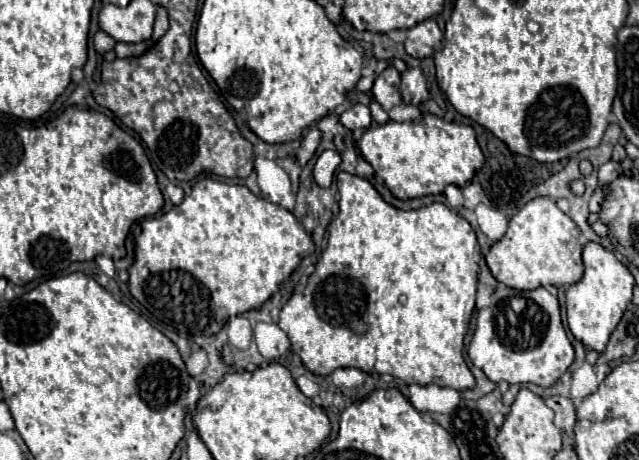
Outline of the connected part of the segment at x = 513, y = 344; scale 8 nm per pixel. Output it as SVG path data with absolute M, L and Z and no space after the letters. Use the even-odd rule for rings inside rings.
M502 286L494 290L490 306L478 310L476 330L468 346L468 358L496 384L504 380L508 384L532 382L542 388L554 386L574 362L574 348L560 320L558 298L546 288L518 292L514 288ZM516 296L524 300L520 314L516 314L510 306L510 300Z

